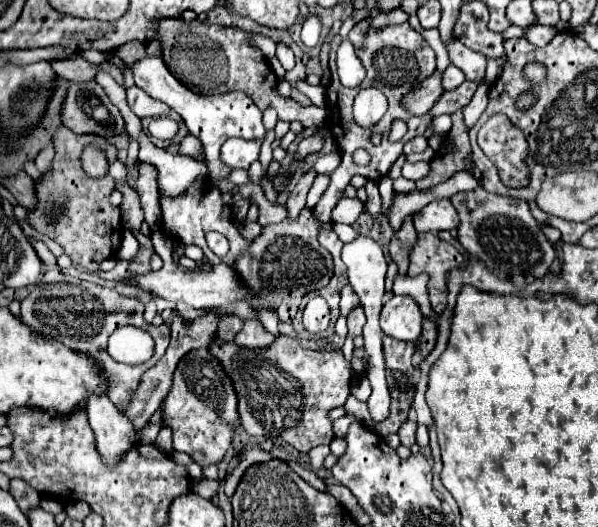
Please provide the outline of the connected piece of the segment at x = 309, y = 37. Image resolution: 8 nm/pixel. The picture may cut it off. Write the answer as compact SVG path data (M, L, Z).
M310 16L306 20L306 26L302 28L302 42L306 48L316 48L320 44L320 18Z

